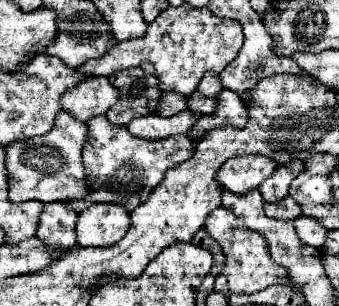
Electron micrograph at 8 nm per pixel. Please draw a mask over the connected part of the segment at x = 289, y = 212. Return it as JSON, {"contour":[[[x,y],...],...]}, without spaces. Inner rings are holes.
{"contour":[[[286,196],[284,200],[280,202],[266,202],[264,204],[268,216],[274,216],[274,218],[282,218],[282,220],[294,220],[296,216],[300,216],[300,206],[296,204],[296,200],[292,200],[292,196]]]}

